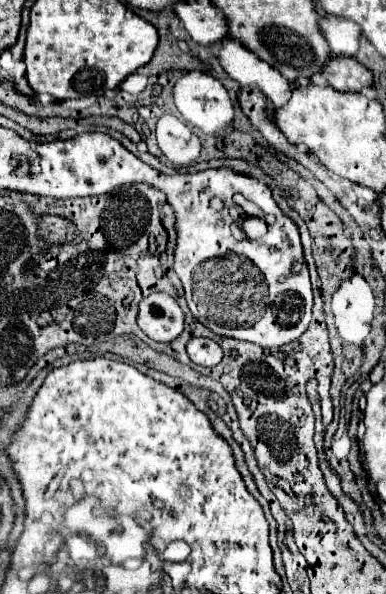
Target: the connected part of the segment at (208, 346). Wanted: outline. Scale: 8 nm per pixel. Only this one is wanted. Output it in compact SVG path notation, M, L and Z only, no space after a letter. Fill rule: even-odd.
M192 338L186 350L188 350L190 360L198 366L216 366L224 356L220 344L216 344L210 338Z

